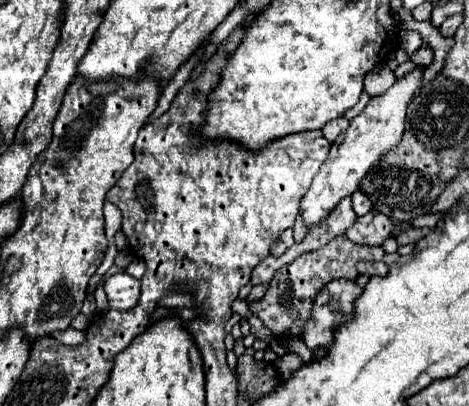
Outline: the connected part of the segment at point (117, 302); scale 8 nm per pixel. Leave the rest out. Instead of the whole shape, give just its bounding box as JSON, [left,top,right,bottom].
[103,272,141,312]

